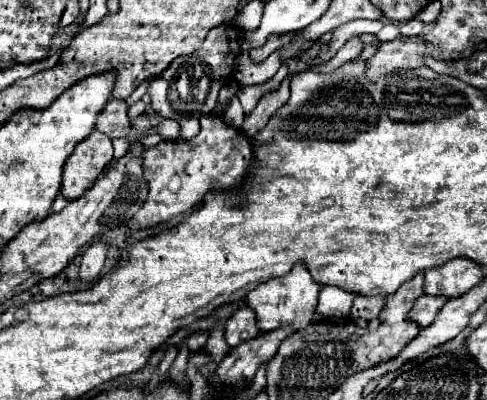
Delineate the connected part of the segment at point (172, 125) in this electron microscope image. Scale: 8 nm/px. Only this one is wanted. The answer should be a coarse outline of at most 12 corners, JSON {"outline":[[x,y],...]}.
{"outline":[[164,120],[156,126],[162,138],[176,140],[180,124],[176,120]]}

